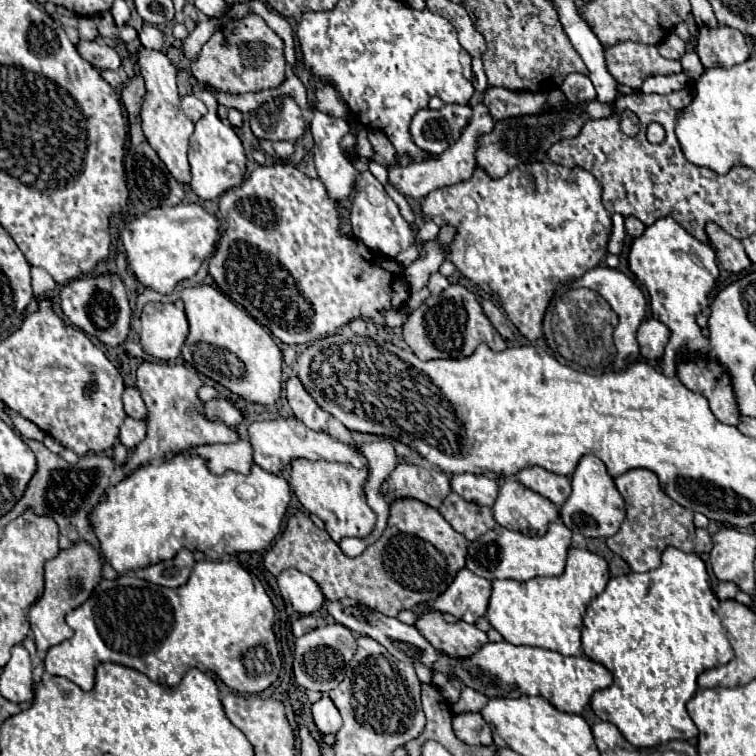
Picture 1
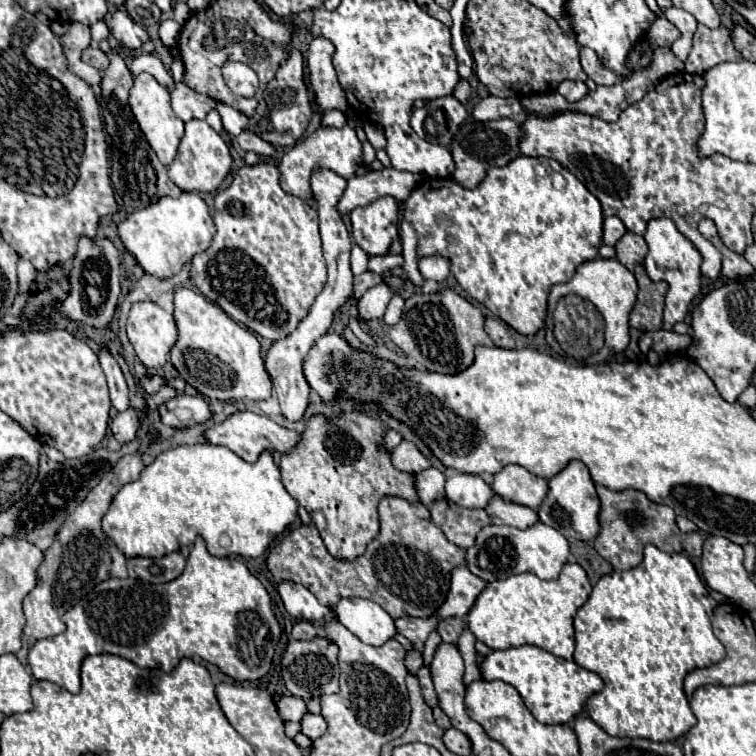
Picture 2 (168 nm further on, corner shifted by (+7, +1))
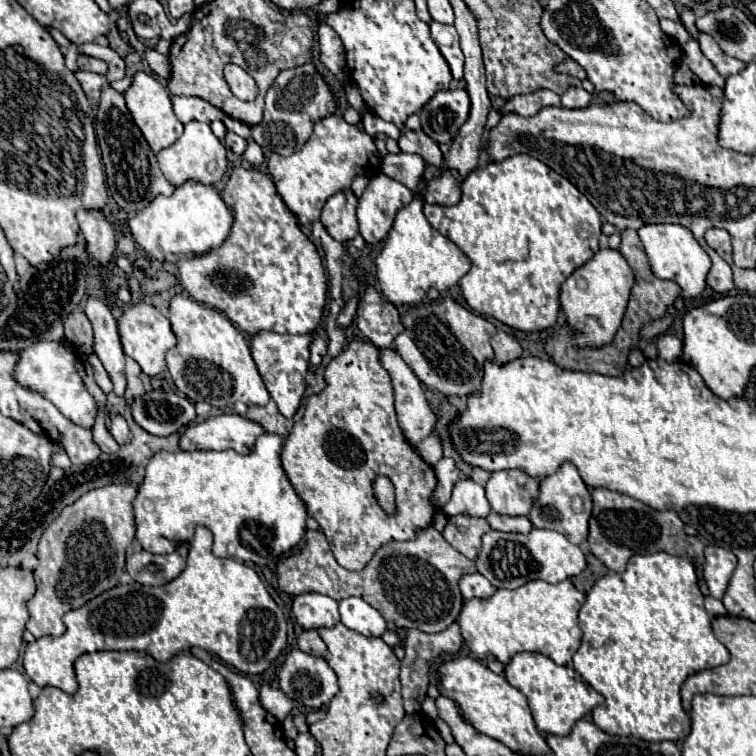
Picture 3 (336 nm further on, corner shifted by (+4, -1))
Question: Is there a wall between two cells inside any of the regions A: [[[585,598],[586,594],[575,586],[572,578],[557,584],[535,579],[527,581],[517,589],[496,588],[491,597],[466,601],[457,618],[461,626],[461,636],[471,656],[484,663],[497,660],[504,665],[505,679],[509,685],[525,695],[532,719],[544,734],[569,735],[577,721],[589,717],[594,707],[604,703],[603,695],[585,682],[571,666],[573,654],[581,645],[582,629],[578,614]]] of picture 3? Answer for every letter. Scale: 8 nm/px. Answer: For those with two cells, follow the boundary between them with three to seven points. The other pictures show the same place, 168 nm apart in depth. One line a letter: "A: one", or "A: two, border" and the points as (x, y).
A: two, border (570, 665), (558, 664), (541, 652), (522, 650), (517, 652), (504, 666)

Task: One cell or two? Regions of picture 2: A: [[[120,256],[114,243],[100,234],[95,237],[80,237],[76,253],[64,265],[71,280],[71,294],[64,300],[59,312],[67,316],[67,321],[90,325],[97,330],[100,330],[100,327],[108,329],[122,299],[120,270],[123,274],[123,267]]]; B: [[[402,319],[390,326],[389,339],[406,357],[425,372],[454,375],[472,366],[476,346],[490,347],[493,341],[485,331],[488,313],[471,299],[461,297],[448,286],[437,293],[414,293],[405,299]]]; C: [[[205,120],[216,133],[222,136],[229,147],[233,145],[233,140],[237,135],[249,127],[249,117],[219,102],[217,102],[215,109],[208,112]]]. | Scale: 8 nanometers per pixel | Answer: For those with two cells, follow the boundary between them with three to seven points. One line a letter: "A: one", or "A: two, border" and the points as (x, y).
A: one
B: one
C: two, border (215, 108), (221, 125), (233, 139)

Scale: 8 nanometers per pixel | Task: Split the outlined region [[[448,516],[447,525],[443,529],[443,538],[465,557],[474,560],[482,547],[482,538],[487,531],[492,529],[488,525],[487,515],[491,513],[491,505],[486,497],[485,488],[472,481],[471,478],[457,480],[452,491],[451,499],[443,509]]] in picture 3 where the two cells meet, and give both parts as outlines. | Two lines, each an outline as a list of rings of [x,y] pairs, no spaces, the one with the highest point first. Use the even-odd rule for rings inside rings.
[[[471,478],[457,480],[451,499],[443,509],[444,515],[470,515],[484,517],[491,513],[491,505],[486,497],[485,488],[472,481]]]
[[[454,515],[448,517],[442,535],[451,547],[474,560],[481,550],[483,535],[490,529],[487,518]]]

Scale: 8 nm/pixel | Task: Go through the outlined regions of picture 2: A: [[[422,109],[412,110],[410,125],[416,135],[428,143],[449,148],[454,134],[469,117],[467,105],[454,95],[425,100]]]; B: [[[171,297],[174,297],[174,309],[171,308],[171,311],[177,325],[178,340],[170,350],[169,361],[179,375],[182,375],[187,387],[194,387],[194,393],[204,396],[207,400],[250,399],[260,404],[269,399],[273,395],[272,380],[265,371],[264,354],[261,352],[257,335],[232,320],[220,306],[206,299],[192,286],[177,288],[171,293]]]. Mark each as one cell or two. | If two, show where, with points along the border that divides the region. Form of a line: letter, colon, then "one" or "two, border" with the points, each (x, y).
A: one
B: one

